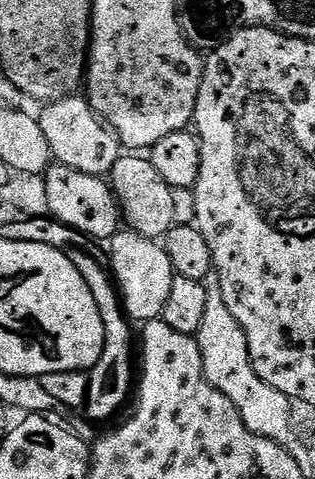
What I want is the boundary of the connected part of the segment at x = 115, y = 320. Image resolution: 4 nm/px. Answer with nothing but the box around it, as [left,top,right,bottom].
[70,248,134,421]

